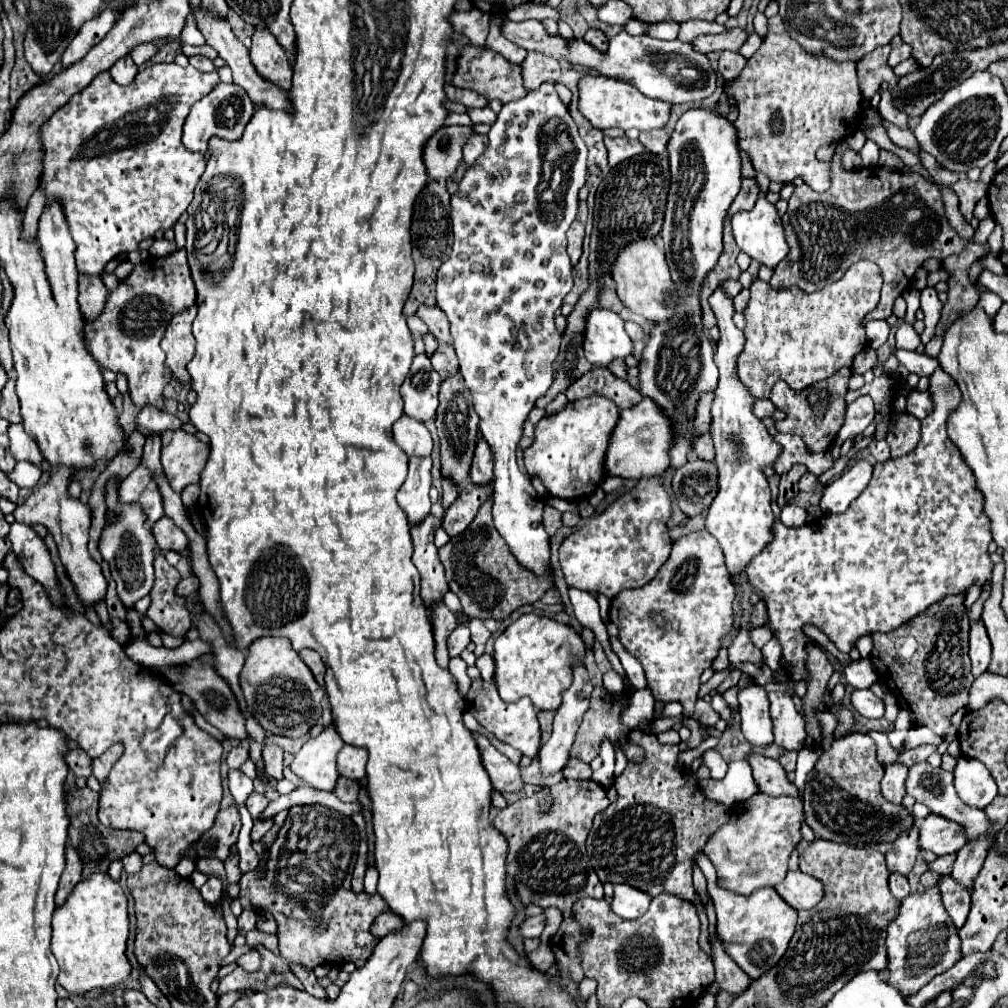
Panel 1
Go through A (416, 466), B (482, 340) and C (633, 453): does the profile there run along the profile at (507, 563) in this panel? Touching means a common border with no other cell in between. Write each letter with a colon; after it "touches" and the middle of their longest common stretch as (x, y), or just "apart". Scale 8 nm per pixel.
A: apart
B: touches (508, 545)
C: apart

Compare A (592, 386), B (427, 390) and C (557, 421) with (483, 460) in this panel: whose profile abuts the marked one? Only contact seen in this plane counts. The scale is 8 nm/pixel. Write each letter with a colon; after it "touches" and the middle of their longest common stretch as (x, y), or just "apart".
A: apart
B: apart
C: apart

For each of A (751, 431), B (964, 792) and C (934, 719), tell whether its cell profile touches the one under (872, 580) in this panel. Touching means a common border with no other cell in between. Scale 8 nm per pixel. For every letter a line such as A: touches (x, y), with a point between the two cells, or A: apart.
A: touches (766, 544)
B: apart
C: touches (918, 614)

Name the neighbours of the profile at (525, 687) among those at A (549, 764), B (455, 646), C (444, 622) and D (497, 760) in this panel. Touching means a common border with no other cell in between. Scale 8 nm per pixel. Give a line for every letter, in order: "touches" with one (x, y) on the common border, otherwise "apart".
A: touches (569, 685)
B: apart
C: apart
D: apart

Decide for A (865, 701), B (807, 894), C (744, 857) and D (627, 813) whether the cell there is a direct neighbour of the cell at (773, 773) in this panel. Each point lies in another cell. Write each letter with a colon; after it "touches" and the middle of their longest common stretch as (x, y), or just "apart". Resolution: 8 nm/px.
A: apart
B: apart
C: touches (779, 795)
D: touches (752, 774)

